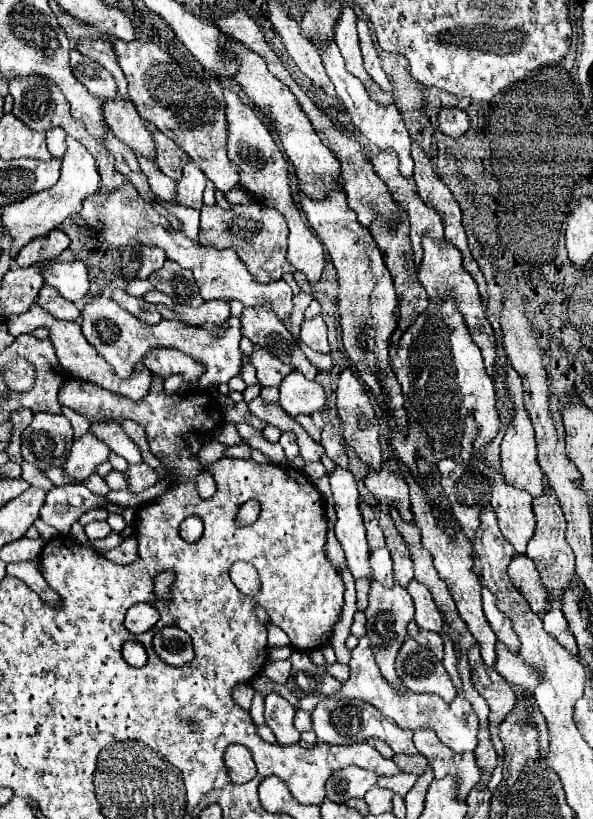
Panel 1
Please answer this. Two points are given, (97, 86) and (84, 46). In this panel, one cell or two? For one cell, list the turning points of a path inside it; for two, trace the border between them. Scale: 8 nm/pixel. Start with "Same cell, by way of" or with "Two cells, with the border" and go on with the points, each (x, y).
Two cells, with the border (73, 45), (84, 56), (94, 59), (110, 72), (118, 85), (117, 97)

